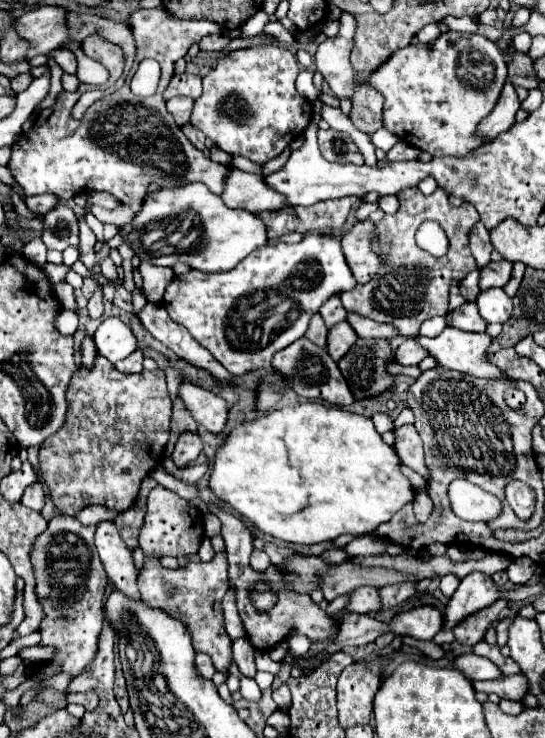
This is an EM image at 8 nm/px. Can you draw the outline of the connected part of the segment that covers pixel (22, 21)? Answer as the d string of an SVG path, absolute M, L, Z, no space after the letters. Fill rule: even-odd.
M39 6L17 20L15 30L19 38L29 44L29 52L25 56L27 60L39 54L49 54L67 40L65 14L67 12L63 8Z

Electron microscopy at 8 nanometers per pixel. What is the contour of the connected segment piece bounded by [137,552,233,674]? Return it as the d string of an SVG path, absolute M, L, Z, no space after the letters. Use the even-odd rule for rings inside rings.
M225 552L217 554L211 562L190 562L179 569L161 568L157 556L145 558L145 568L139 574L137 584L141 590L141 598L149 608L169 612L171 618L183 622L193 638L195 652L211 656L215 670L229 674L233 654L231 654L231 640L223 628L223 612L221 612L221 598L229 590Z

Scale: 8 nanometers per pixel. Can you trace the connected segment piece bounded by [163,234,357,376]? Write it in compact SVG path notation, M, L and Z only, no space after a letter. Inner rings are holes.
M305 234L297 244L277 242L273 246L257 248L251 252L251 256L227 272L205 274L199 270L189 270L187 274L175 276L165 290L163 306L167 308L169 316L177 324L183 324L203 348L207 348L225 368L229 368L233 376L243 376L259 368L267 370L277 350L293 344L305 334L311 316L319 312L325 300L329 300L333 294L355 288L355 284L357 282L351 276L341 252L339 238L333 234Z

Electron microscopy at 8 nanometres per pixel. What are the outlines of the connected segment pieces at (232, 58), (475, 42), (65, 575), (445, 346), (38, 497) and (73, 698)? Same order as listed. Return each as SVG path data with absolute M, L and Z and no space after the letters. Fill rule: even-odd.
M277 44L229 52L203 78L203 94L195 100L191 124L231 156L245 156L255 164L277 158L313 118L311 102L295 90L297 74L295 56Z
M445 30L431 44L409 44L403 50L397 50L379 70L369 78L369 84L385 96L383 124L389 132L399 136L401 142L411 144L413 148L429 152L433 158L455 156L463 158L475 148L487 144L487 138L477 136L477 124L493 110L503 84L507 82L507 64L503 54L497 50L495 42L487 40L481 34L453 32Z
M57 516L49 522L47 530L35 540L35 550L31 554L31 562L35 568L37 578L37 596L45 610L45 620L41 622L41 644L51 644L57 648L55 662L61 664L61 672L67 672L71 676L79 676L85 666L95 658L97 652L97 640L103 626L103 592L107 586L107 574L103 572L103 564L99 560L99 554L95 552L93 544L95 526L83 526L79 520L71 516Z
M445 328L437 338L421 336L417 338L417 342L439 362L439 366L471 374L475 378L507 378L495 364L487 360L491 336L485 332L475 334L457 328Z
M35 482L35 484L31 484L31 486L25 490L25 494L23 494L23 498L21 498L21 504L27 506L27 508L31 508L31 510L41 512L41 508L45 506L45 494L43 494L41 482Z
M85 692L85 694L67 694L67 702L71 704L81 704L86 711L93 711L99 703L99 698L95 692Z

